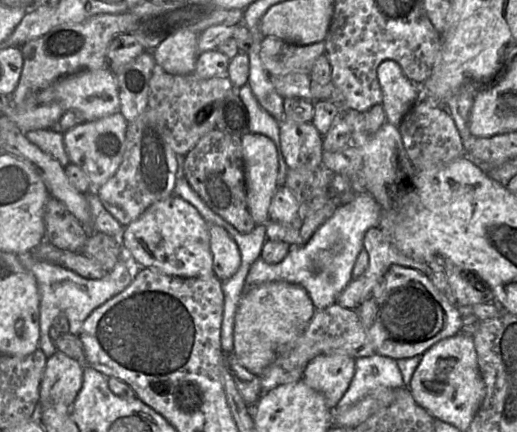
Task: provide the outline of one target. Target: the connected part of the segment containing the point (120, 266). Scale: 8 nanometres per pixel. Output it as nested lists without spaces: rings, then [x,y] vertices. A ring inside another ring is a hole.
[[[123,245],[121,260],[117,262],[111,272],[101,279],[88,279],[60,265],[37,259],[32,251],[18,254],[20,262],[34,274],[38,282],[40,292],[39,348],[48,358],[57,351],[55,343],[49,334],[53,326],[53,320],[59,315],[65,315],[70,324],[69,333],[78,335],[85,320],[97,307],[121,293],[130,285],[134,277],[126,262],[131,256],[133,256],[131,252]]]

